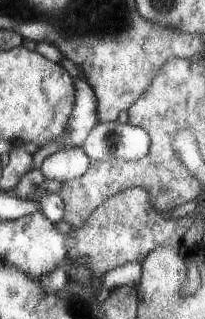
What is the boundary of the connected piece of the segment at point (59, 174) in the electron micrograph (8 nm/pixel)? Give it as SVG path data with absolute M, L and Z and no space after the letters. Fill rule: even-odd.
M80 147L68 148L46 157L39 169L48 180L63 183L82 176L90 168L91 162Z

